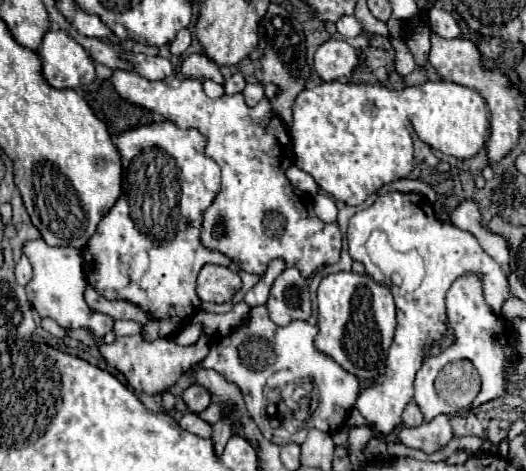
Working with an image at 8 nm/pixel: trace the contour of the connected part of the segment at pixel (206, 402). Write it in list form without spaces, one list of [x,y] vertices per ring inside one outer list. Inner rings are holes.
[[[192,384],[190,388],[186,388],[184,394],[182,394],[182,398],[184,398],[184,402],[188,404],[188,408],[190,408],[192,412],[196,412],[196,414],[200,414],[202,410],[206,410],[206,408],[212,404],[212,394],[210,394],[210,390],[206,390],[206,388],[200,386],[200,384]]]

